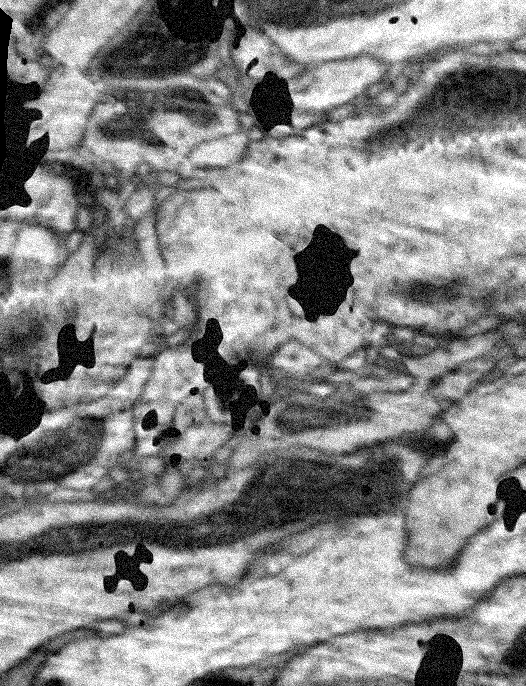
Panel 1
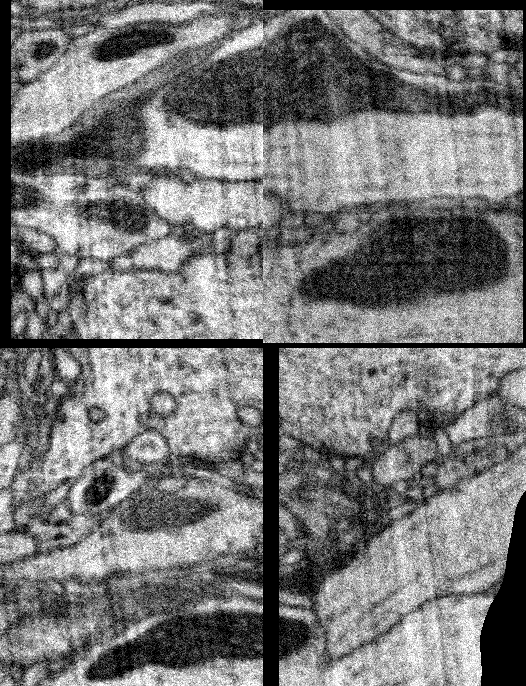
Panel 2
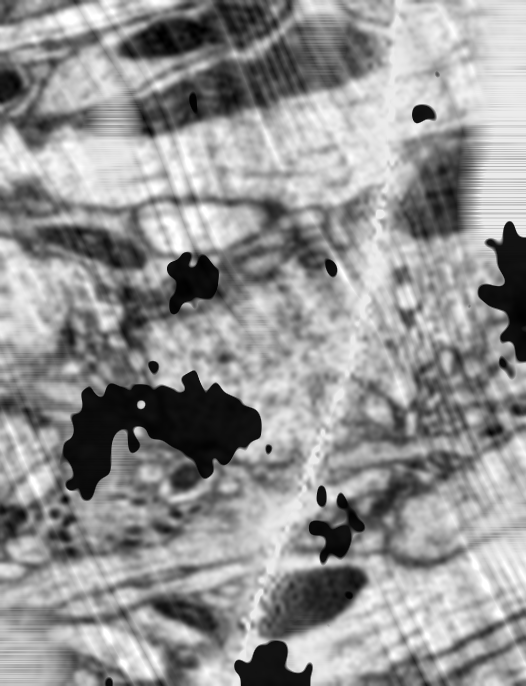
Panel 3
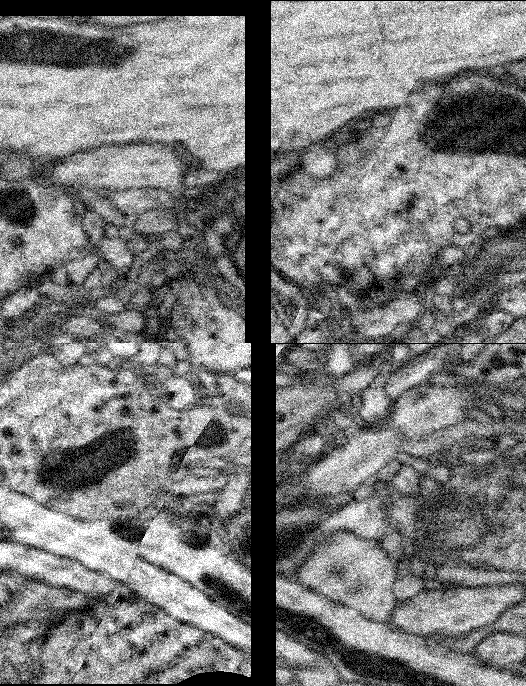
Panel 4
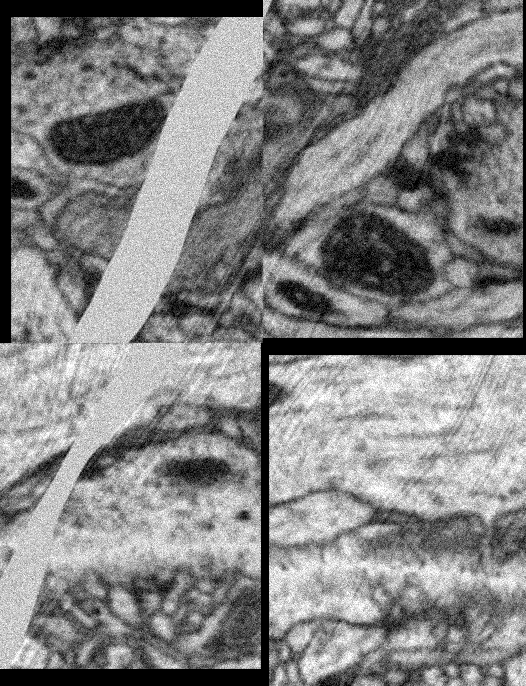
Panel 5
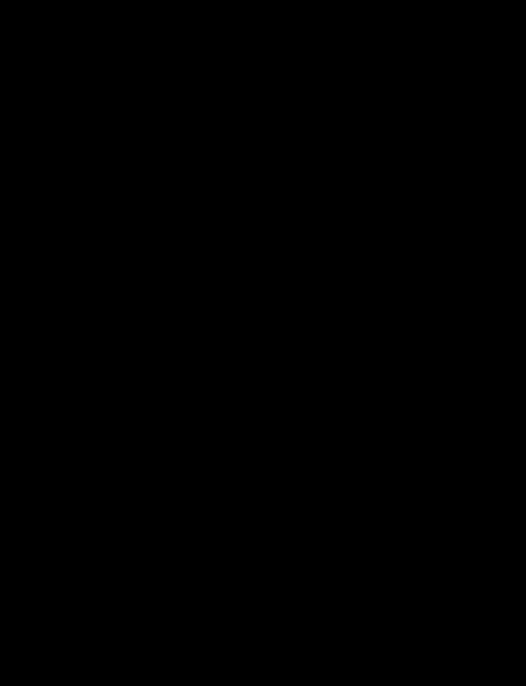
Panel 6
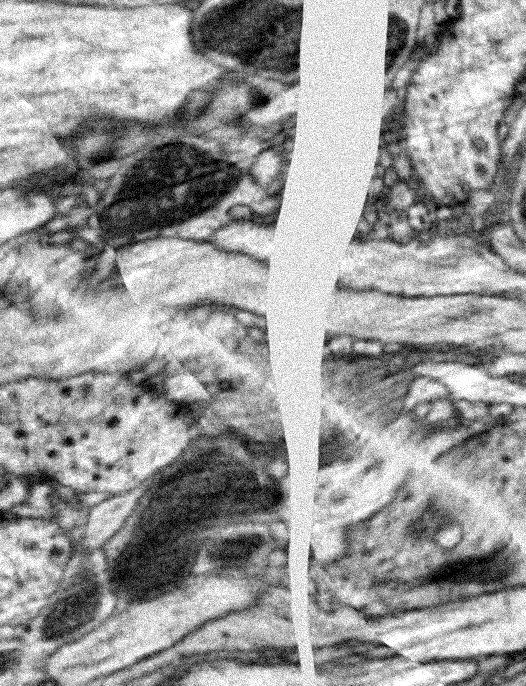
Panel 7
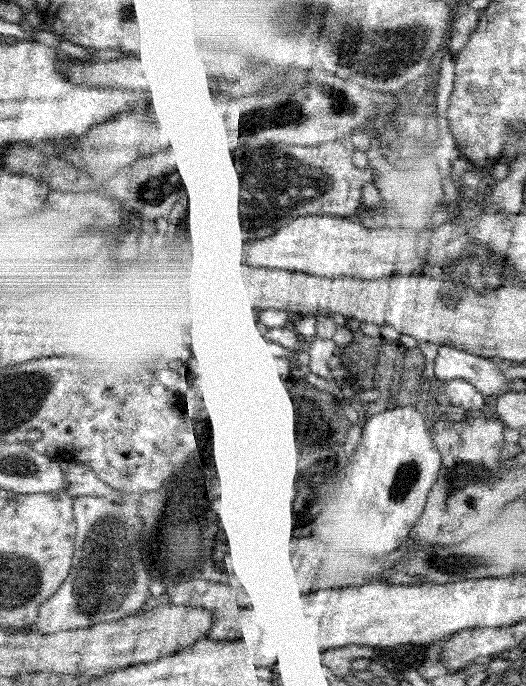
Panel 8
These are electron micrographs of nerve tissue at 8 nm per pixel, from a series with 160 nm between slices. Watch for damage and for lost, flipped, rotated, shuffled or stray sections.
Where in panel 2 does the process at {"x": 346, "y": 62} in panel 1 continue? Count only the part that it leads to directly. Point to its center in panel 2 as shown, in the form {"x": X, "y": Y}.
{"x": 209, "y": 204}

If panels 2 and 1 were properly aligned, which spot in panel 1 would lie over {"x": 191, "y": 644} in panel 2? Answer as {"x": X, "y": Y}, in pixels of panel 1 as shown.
{"x": 314, "y": 535}

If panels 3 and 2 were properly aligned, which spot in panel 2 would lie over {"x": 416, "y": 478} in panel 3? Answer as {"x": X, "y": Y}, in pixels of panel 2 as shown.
{"x": 371, "y": 532}

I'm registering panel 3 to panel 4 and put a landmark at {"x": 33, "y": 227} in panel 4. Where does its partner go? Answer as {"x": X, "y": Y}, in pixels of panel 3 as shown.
{"x": 68, "y": 293}

